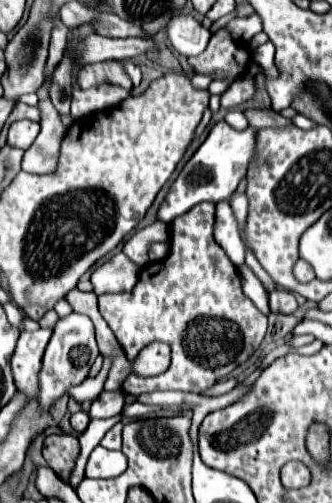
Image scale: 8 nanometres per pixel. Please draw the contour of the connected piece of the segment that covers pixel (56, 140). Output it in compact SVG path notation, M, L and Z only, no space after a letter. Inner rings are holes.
M49 96L39 100L41 132L23 156L23 170L29 174L49 174L57 168L59 146L65 136L65 126L59 124L57 110L53 106L43 106L43 100L49 100Z

